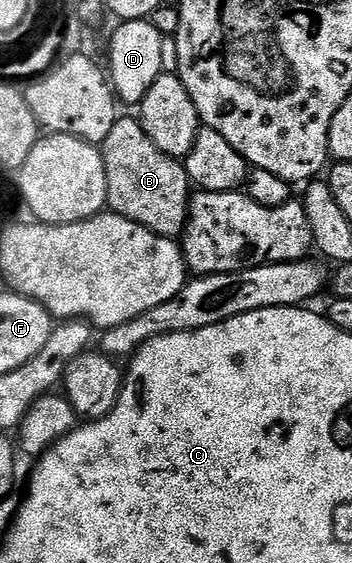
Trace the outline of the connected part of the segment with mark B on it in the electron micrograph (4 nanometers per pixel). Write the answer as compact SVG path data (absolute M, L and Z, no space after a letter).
M118 116L115 127L107 134L107 139L99 146L103 167L107 175L107 205L112 212L123 215L160 237L180 238L189 221L189 202L191 200L191 182L184 164L176 157L168 157L143 131L140 120L136 116Z

